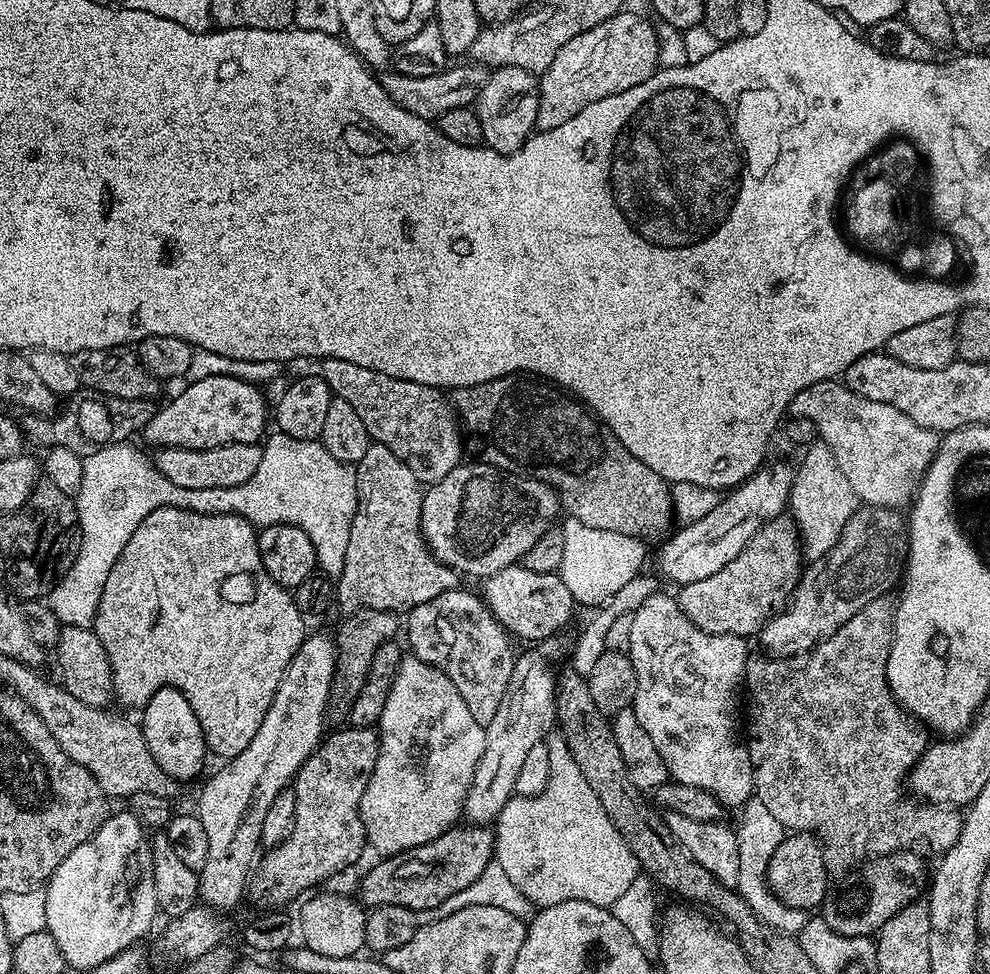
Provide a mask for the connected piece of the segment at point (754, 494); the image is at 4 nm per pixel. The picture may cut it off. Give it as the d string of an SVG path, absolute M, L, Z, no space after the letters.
M765 463L753 476L737 484L721 498L710 514L687 521L676 533L673 531L667 537L669 540L661 546L660 557L656 560L661 574L673 580L676 586L702 582L702 578L718 574L722 566L734 562L734 558L742 554L742 546L746 546L746 542L750 542L750 538L754 538L762 526L785 515L792 499L795 477L793 465Z

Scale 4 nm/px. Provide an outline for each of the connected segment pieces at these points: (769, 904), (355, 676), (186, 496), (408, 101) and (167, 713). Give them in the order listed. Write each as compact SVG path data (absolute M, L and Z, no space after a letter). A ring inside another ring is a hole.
M755 798L745 803L739 811L738 824L734 826L738 842L738 878L735 888L740 897L746 902L764 924L770 925L784 935L797 935L808 919L807 913L801 908L790 908L773 895L770 891L767 877L770 858L784 839L786 832L781 824Z
M359 608L343 617L340 629L334 633L336 647L336 669L330 682L330 698L328 699L327 719L347 721L348 711L354 706L358 694L362 694L362 686L366 686L366 674L370 674L370 662L374 662L374 652L380 644L385 644L397 634L397 613L373 608Z
M279 430L273 433L263 441L264 453L262 462L258 462L258 470L254 470L242 486L210 486L206 490L174 486L170 478L161 474L149 461L148 464L144 461L143 454L132 442L111 444L83 457L81 486L74 495L80 543L76 545L74 562L63 569L60 579L46 597L50 610L54 610L61 625L82 628L95 625L98 602L102 602L102 590L106 586L106 578L110 578L110 570L114 570L114 562L118 562L130 534L142 526L142 518L146 518L146 514L154 514L154 510L159 508L181 508L194 514L234 514L249 520L257 529L275 524L298 526L298 530L306 530L310 542L314 542L317 569L329 578L338 578L346 566L346 546L350 542L350 526L356 513L356 473L345 461L334 458L334 454L330 454L319 440L290 438Z
M456 62L442 69L438 76L407 76L404 72L395 70L385 71L383 75L379 77L379 82L394 103L402 106L402 110L410 110L410 114L418 114L418 118L434 122L446 110L475 105L476 97L487 82L490 72L482 64Z
M160 688L144 705L142 715L144 715L142 727L146 746L154 762L162 766L162 770L166 770L170 778L174 778L177 782L184 782L203 770L206 749L202 726L198 726L198 714L190 710L190 702L186 702L186 698L179 690Z

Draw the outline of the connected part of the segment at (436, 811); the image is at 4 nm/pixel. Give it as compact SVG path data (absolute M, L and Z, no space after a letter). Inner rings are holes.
M411 654L401 659L390 694L386 694L386 706L378 725L378 762L374 762L370 782L360 803L364 839L371 851L373 848L380 852L376 854L386 857L434 842L434 838L459 821L456 819L461 819L464 799L470 790L470 782L474 782L474 770L486 750L484 730L485 725L470 714L466 702L462 702L462 694L458 694L458 686L450 682L444 671Z

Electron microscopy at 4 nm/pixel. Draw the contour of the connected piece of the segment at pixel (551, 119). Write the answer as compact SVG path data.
M621 10L606 18L594 30L570 38L554 62L539 77L540 101L536 128L543 130L562 126L569 118L574 118L578 110L586 110L590 102L610 98L610 94L622 94L630 86L646 82L660 68L660 33L657 25L635 16L629 10Z

